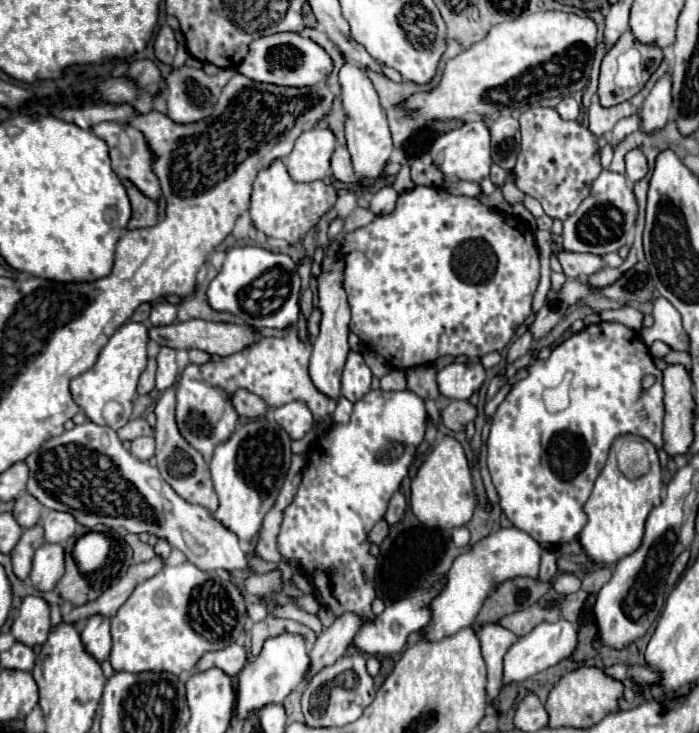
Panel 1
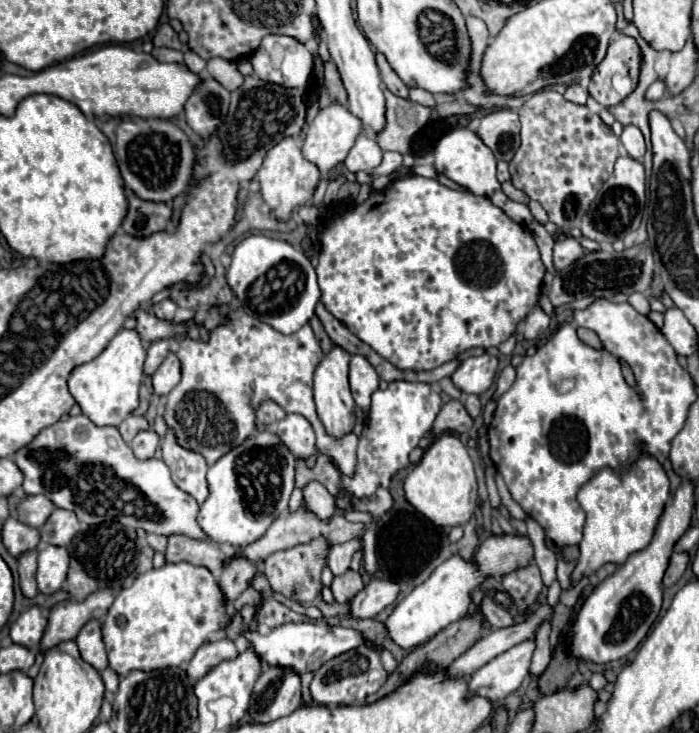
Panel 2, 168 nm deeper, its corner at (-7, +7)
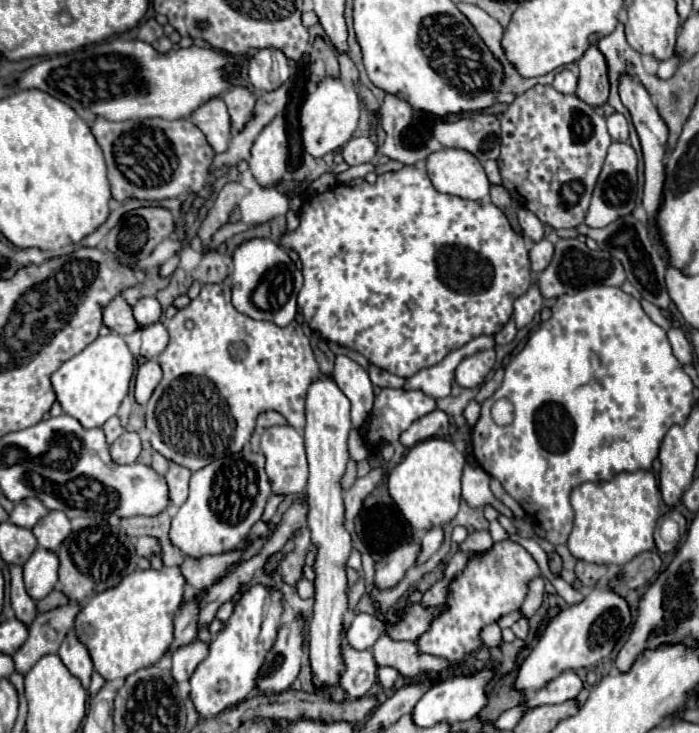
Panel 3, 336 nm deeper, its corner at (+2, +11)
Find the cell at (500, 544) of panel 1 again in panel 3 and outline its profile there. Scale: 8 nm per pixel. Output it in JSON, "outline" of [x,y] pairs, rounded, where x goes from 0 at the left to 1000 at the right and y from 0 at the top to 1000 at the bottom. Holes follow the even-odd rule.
{"outline":[[[509,838],[501,859],[495,865],[498,879],[504,879],[506,884],[515,887],[529,887],[535,881],[535,876],[552,865],[552,846],[544,846],[538,838]]]}

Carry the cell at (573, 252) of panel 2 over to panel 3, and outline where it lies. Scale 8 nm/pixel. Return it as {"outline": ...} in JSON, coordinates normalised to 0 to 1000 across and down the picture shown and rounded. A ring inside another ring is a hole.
{"outline":[[[773,327],[767,330],[761,338],[758,338],[758,363],[761,363],[761,371],[775,371],[787,355],[793,349],[793,333],[787,327]]]}

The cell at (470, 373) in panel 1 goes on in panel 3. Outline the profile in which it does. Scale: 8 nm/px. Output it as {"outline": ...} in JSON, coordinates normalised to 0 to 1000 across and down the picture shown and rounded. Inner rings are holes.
{"outline":[[[690,477],[681,480],[675,486],[667,486],[649,508],[649,518],[661,527],[661,529],[681,529],[692,521],[695,510],[704,505],[707,499],[707,477]]]}

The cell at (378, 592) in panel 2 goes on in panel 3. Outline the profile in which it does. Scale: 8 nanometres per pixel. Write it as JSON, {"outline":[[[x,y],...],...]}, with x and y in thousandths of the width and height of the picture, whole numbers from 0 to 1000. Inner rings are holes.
{"outline":[[[578,742],[567,750],[561,750],[555,759],[549,759],[535,772],[535,791],[532,799],[538,805],[558,805],[569,799],[581,783],[581,778],[595,767],[601,753],[598,742]]]}

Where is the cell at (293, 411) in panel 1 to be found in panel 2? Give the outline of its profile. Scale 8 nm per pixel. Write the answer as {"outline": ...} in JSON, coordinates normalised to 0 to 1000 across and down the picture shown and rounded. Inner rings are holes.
{"outline":[[[411,565],[402,576],[385,581],[385,589],[396,592],[399,600],[419,617],[422,625],[439,628],[451,614],[451,592],[445,578],[428,565]]]}

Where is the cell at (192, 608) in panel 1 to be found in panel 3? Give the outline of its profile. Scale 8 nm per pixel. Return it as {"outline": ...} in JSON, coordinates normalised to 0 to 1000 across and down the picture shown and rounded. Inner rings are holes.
{"outline":[[[235,772],[229,778],[217,778],[217,775],[192,778],[189,783],[177,786],[169,799],[132,813],[120,824],[117,835],[109,840],[106,857],[129,889],[137,917],[146,920],[152,928],[166,928],[200,911],[212,911],[223,906],[243,887],[243,879],[249,876],[249,840],[260,829],[263,799],[266,799],[266,791],[260,786],[258,772],[243,772],[243,775]]]}

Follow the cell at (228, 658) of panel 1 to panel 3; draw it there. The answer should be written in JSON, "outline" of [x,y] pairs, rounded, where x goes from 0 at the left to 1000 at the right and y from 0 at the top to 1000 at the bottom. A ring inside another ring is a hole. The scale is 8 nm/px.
{"outline":[[[278,873],[275,879],[258,881],[246,892],[246,922],[252,930],[263,930],[275,922],[280,909],[298,895],[298,879],[289,873]]]}

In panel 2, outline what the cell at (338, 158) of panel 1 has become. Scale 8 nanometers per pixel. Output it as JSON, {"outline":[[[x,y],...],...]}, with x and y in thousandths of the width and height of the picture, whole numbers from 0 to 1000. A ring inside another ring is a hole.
{"outline":[[[514,186],[499,213],[494,216],[494,229],[499,229],[502,235],[514,235],[514,232],[531,235],[545,224],[545,216],[548,216],[548,207],[542,196],[534,188]]]}

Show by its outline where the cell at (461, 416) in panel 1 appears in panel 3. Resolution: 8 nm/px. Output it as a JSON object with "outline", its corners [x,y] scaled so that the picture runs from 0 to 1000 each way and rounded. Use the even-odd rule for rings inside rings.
{"outline":[[[621,559],[621,562],[609,565],[609,568],[604,568],[601,573],[595,573],[572,595],[572,606],[578,606],[581,611],[589,611],[595,603],[604,603],[609,598],[638,598],[641,584],[644,584],[641,565],[632,562],[632,559]]]}

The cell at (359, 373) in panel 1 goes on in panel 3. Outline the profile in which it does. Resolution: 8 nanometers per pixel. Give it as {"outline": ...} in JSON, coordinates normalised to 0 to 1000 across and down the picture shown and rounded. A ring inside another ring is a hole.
{"outline":[[[481,486],[478,508],[475,508],[484,529],[498,540],[504,551],[504,578],[515,584],[532,559],[532,521],[526,508],[498,486]]]}

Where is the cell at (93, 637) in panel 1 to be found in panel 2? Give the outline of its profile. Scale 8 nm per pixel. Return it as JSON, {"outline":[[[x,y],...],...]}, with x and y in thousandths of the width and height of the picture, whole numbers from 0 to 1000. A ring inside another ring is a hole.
{"outline":[[[127,846],[122,857],[107,870],[110,884],[116,898],[139,911],[139,917],[147,917],[153,911],[153,889],[147,879],[147,865],[144,865],[144,849],[142,846]]]}

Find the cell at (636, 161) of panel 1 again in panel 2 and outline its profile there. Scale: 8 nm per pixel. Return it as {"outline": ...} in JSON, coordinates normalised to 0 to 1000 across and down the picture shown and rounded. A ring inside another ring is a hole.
{"outline":[[[894,172],[891,183],[888,183],[888,194],[891,194],[891,199],[903,216],[908,216],[908,218],[920,216],[923,191],[920,191],[920,183],[911,172]]]}

